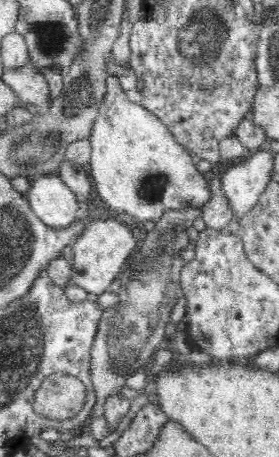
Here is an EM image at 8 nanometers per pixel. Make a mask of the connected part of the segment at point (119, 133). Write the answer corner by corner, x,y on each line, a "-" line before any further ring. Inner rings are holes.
114,72
108,74
107,87
104,104
98,108
94,130
89,138
92,142
90,174
102,200
117,213
124,212
138,222
156,223
164,219
168,212
204,207
209,202
212,192
208,180
196,166
197,159
178,144
170,130
154,114
142,105
128,101
125,88

